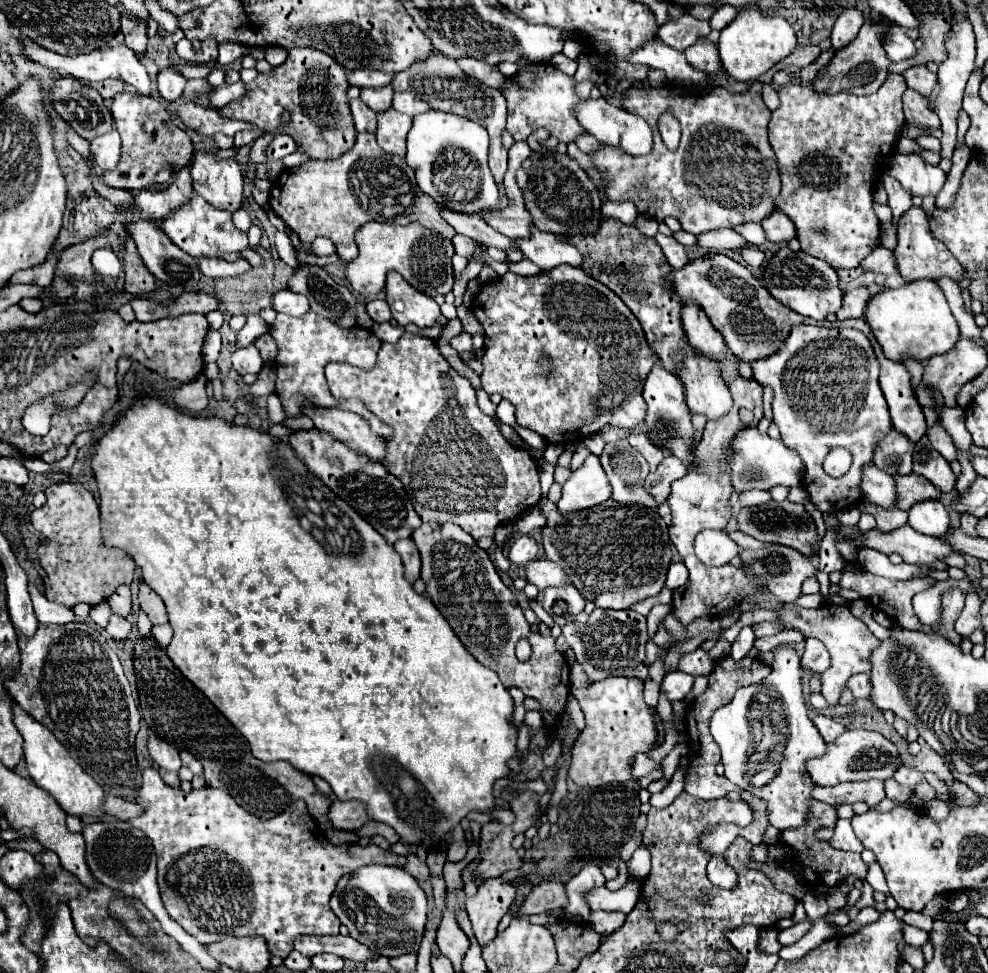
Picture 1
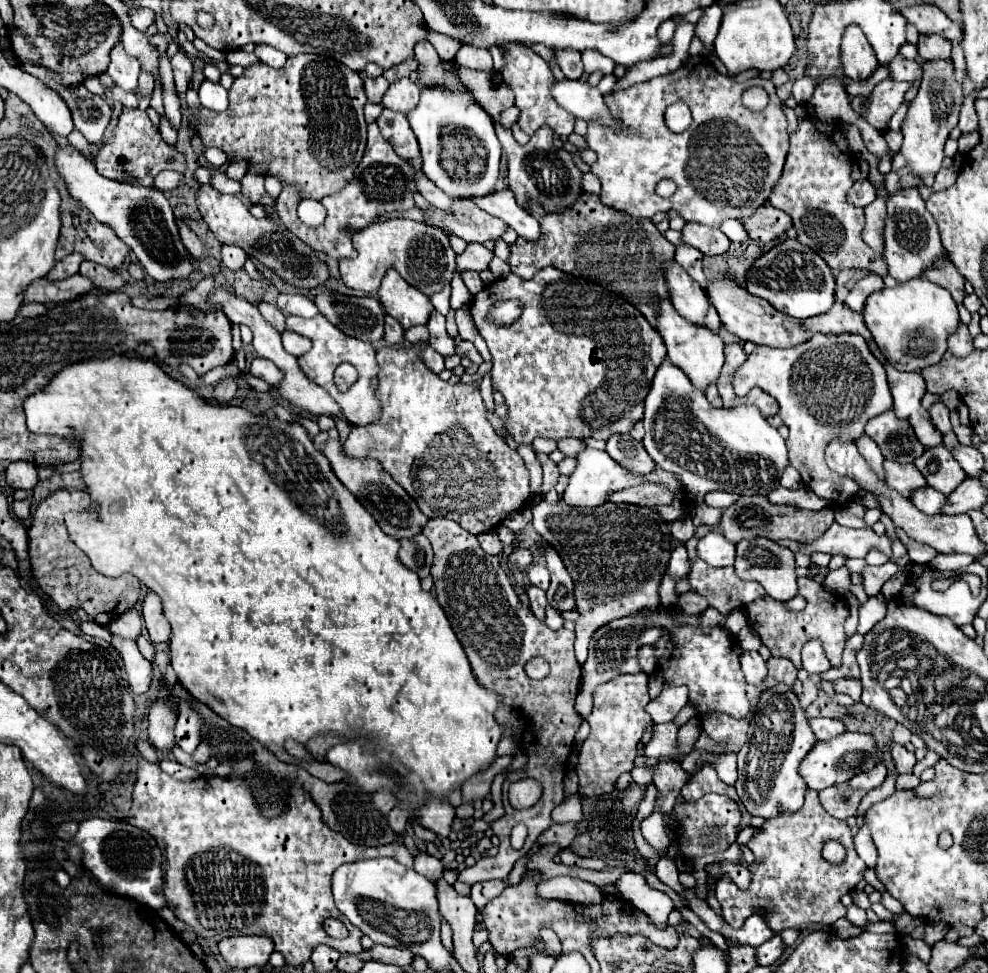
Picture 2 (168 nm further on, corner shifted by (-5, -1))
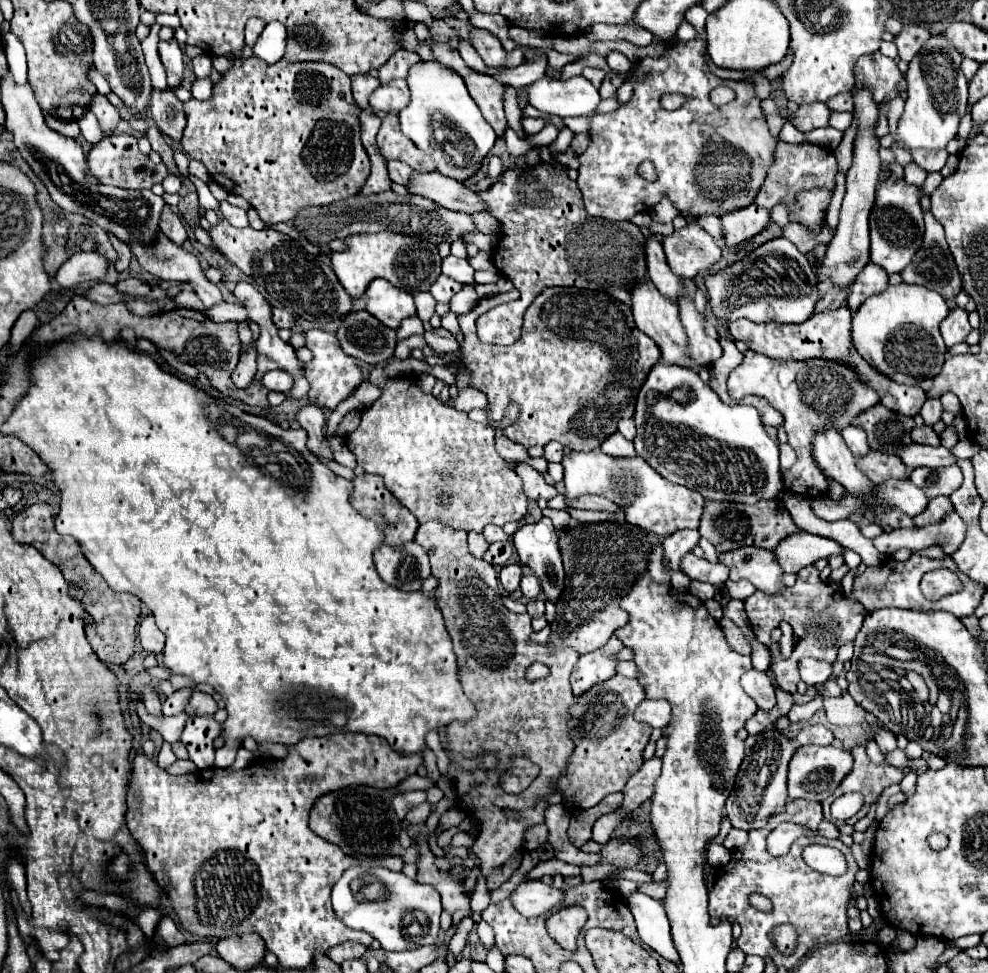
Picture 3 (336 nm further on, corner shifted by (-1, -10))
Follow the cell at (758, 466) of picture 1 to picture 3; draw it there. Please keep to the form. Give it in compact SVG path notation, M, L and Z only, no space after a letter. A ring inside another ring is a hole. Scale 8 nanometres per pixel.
M658 362L650 370L642 390L638 392L634 422L638 428L638 434L634 438L636 452L642 458L646 458L646 462L658 474L662 474L662 478L700 492L704 500L754 504L760 502L762 498L780 500L780 492L784 494L778 466L778 442L766 434L758 410L754 406L722 404L720 398L714 394L714 390L706 386L700 380L700 376L688 368Z

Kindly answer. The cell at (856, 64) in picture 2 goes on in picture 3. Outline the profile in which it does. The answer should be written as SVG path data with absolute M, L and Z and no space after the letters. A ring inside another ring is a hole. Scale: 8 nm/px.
M866 84L854 86L854 120L858 122L858 132L854 138L854 160L846 174L846 196L840 210L840 222L832 242L828 244L828 252L824 256L824 264L818 270L818 278L830 278L836 286L844 288L854 282L858 272L870 262L870 232L868 232L868 216L874 206L878 174L880 174L880 138L876 136L876 122L878 122L878 104L874 102L870 88Z

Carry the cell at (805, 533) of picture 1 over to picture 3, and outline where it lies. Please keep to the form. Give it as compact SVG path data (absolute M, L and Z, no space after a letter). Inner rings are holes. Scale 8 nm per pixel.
M762 500L754 506L734 504L734 502L706 502L698 532L718 552L730 552L730 550L738 550L744 546L758 546L758 548L774 550L782 542L782 538L786 538L788 534L802 532L790 518L788 510L778 504L780 504L778 500Z

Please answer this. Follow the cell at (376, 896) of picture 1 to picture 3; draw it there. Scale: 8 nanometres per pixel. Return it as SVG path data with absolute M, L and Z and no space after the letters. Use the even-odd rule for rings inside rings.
M348 868L342 878L334 884L332 888L332 906L336 916L350 928L354 930L364 930L372 934L382 946L382 950L412 950L418 946L430 946L438 942L438 932L440 932L440 894L432 886L422 886L416 880L404 876L404 874L394 874L386 868L374 868L370 870L370 876L378 878L384 884L386 896L382 900L366 900L366 902L356 902L350 884L352 884L352 868ZM420 910L428 918L428 928L424 930L422 936L404 936L404 926L402 920L406 914Z

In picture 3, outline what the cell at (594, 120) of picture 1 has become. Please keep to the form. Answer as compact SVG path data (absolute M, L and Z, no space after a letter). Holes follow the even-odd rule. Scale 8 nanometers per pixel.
M546 76L528 86L528 102L538 110L560 118L592 114L594 100L600 100L598 88L594 88L584 76L574 76L568 80Z

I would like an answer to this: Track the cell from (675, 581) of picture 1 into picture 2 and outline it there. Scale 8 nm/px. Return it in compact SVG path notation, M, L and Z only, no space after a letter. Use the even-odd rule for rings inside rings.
M674 543L672 545L672 557L670 557L670 573L678 581L686 573L690 573L690 557L686 551L684 543Z

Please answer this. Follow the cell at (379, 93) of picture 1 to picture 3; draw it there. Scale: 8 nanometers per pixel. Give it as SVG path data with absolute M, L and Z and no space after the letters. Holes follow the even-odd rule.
M358 74L356 78L352 78L352 94L354 94L354 100L360 108L368 108L368 98L370 94L380 86L378 78L372 78L368 74Z

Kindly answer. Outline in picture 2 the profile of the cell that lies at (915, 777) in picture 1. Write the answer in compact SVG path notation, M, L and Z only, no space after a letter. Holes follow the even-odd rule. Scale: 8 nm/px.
M892 741L890 755L892 755L894 763L896 763L898 773L912 773L912 767L916 765L916 757L914 757L914 753L906 751L902 745L898 745L898 743L894 743L894 741Z

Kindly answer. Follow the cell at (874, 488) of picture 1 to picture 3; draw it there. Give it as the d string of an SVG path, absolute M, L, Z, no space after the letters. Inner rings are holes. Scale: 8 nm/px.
M848 426L848 428L844 428L844 430L842 430L842 438L844 438L846 446L852 450L852 454L854 454L856 458L866 456L866 454L870 452L866 434L864 434L860 428L856 428L856 426Z

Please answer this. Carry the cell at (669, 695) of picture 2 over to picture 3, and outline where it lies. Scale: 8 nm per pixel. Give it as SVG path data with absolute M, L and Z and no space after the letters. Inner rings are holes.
M644 700L644 702L640 702L638 710L634 712L634 718L638 718L638 722L650 724L652 728L664 730L672 720L670 702L666 702L666 700Z

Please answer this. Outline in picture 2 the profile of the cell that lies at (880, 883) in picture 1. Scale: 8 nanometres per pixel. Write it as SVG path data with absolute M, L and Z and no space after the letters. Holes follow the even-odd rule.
M866 825L860 827L860 831L858 831L858 835L856 835L854 841L856 841L858 855L866 861L868 867L874 867L876 865L876 847L872 845L872 839L868 835L868 827Z

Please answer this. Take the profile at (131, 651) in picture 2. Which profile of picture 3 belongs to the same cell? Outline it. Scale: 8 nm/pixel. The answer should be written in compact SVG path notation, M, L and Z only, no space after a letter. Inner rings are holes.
M138 698L134 704L136 704L136 714L138 714L138 718L140 718L146 726L158 730L166 742L176 742L176 740L180 740L180 734L182 734L184 722L186 722L186 716L184 716L184 714L180 714L180 716L165 716L164 720L156 720L156 717L150 716L150 714L146 712L142 698Z

